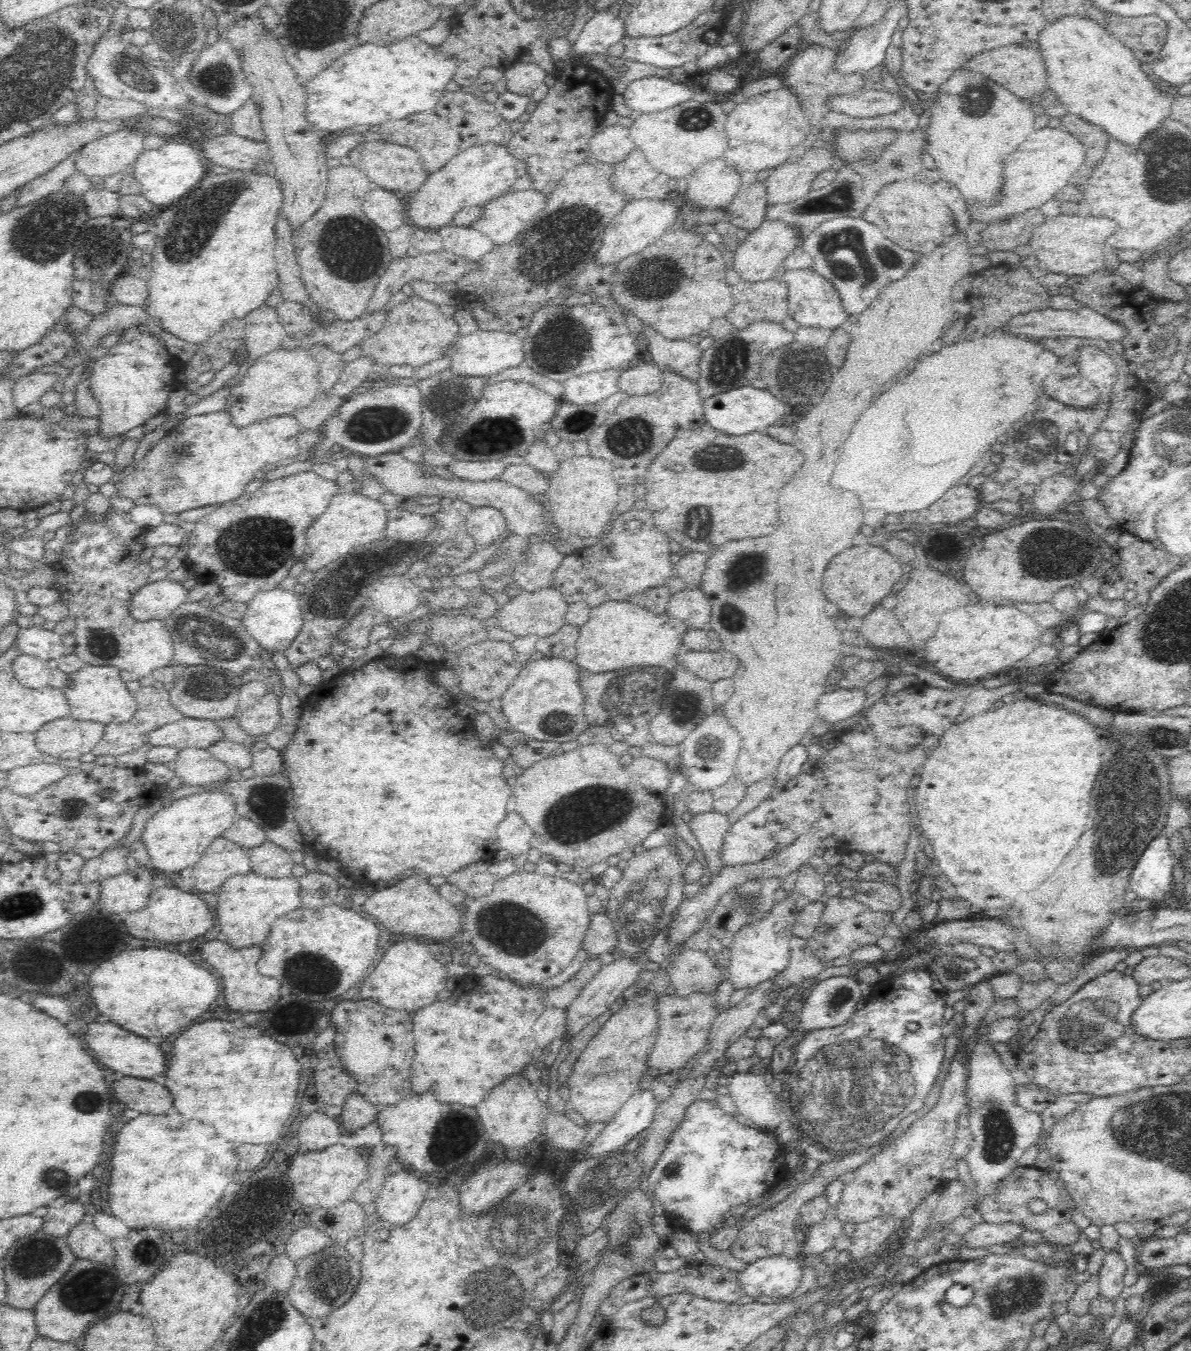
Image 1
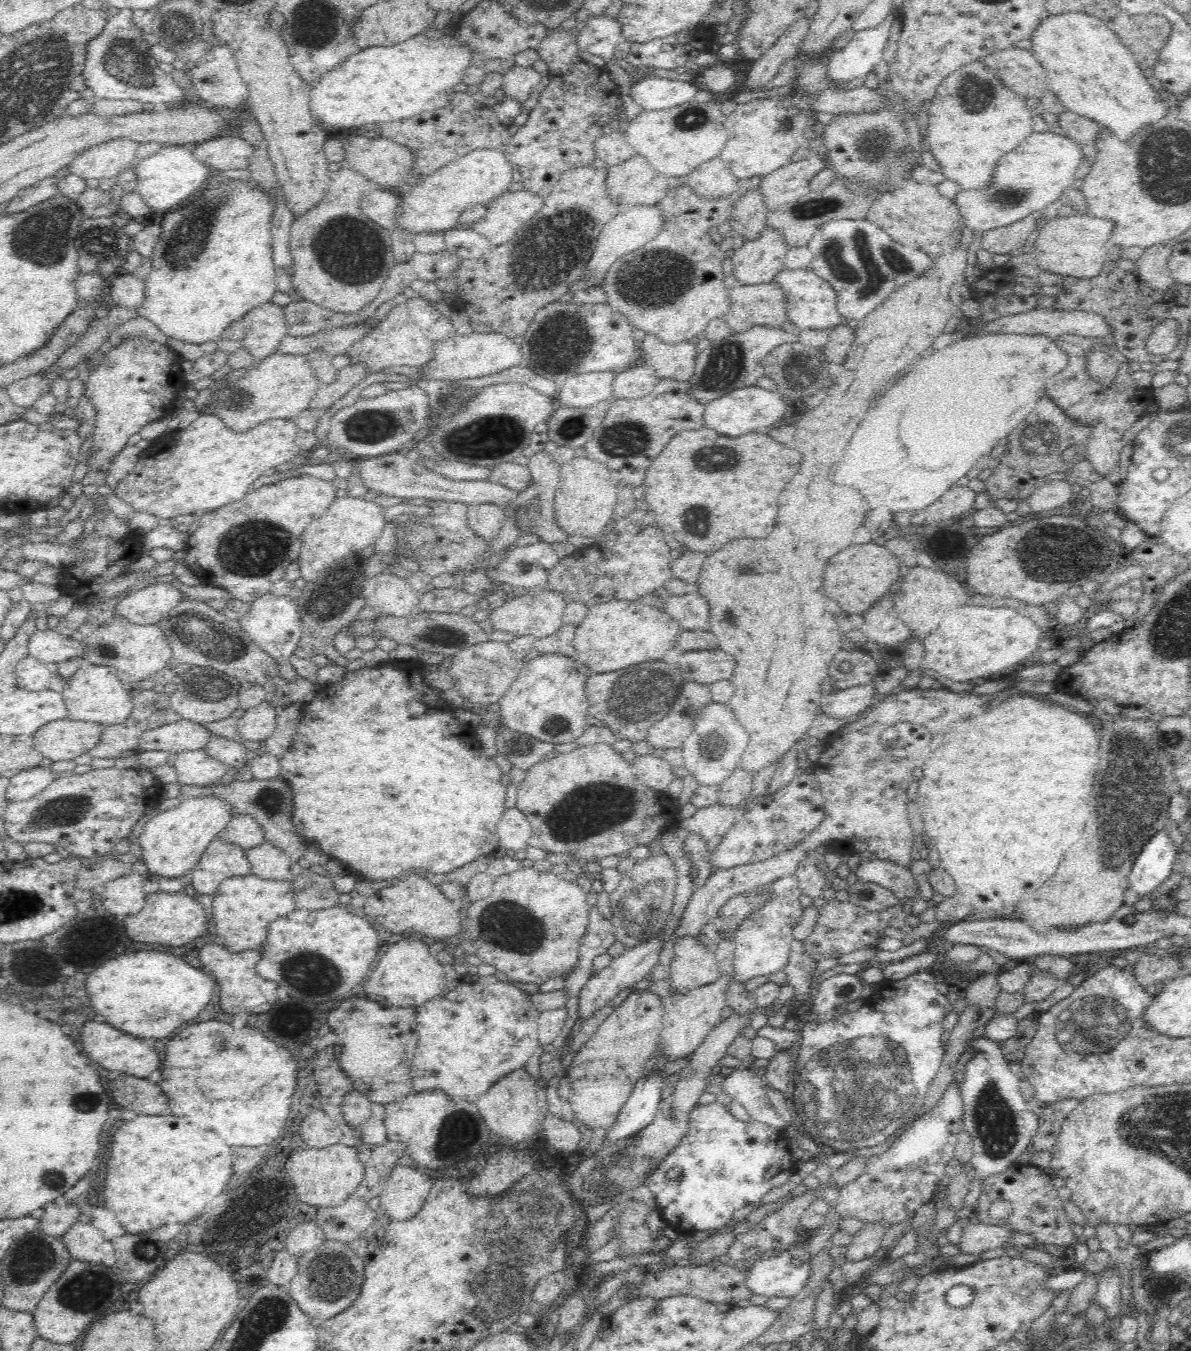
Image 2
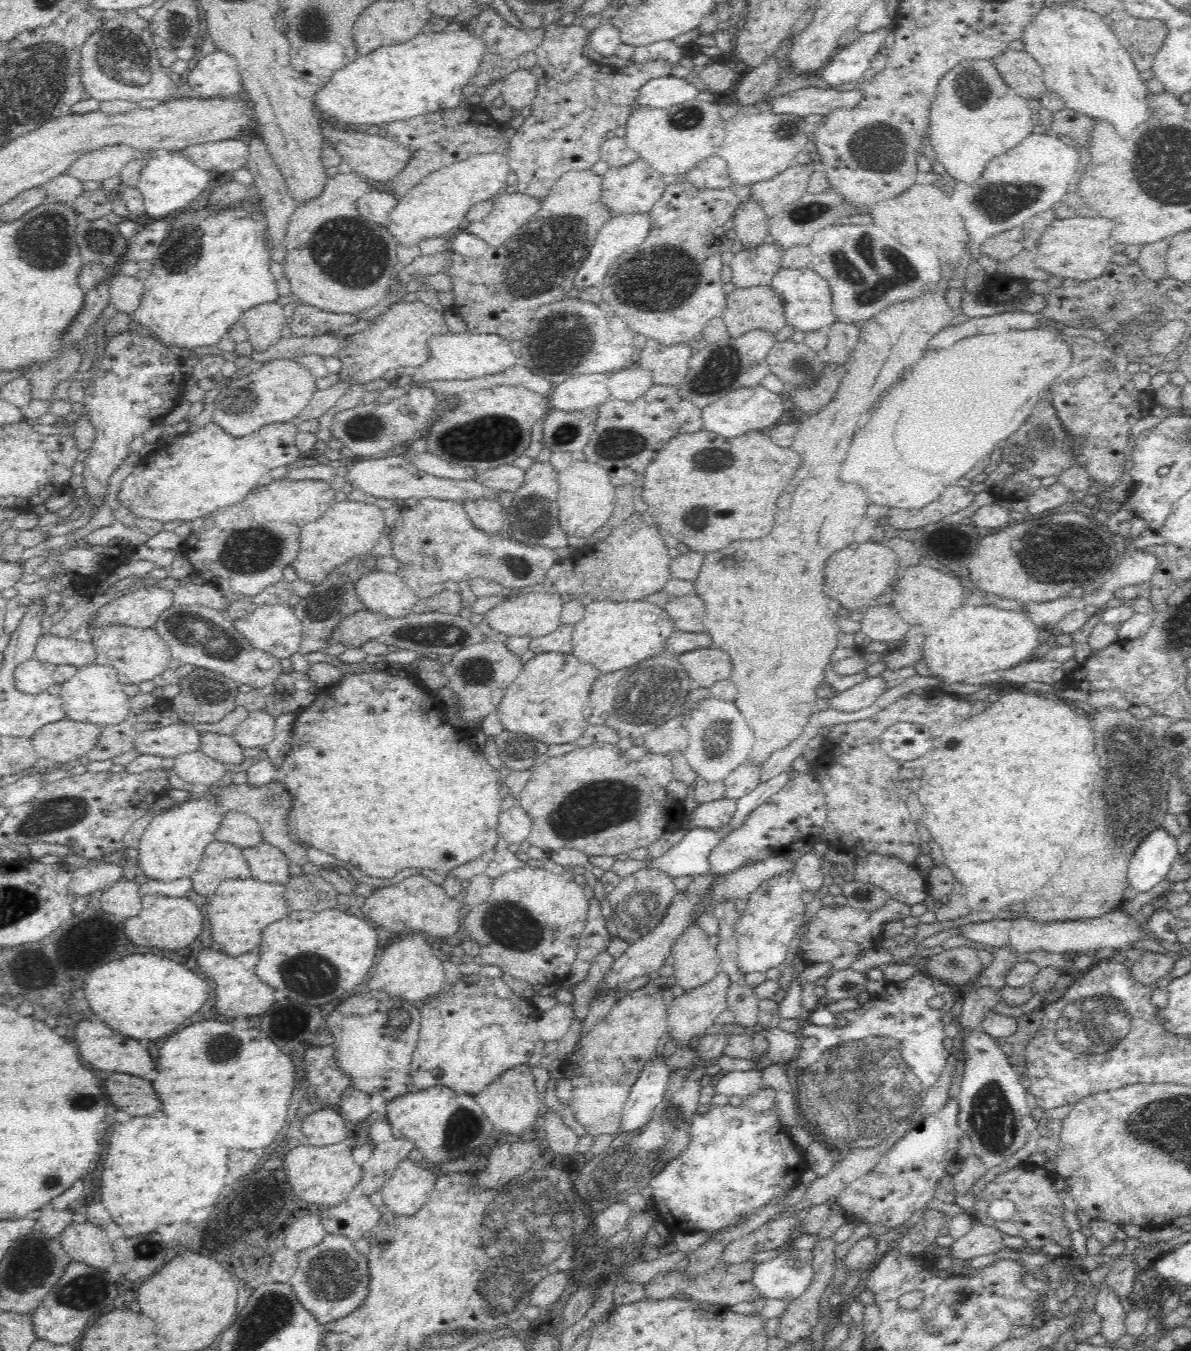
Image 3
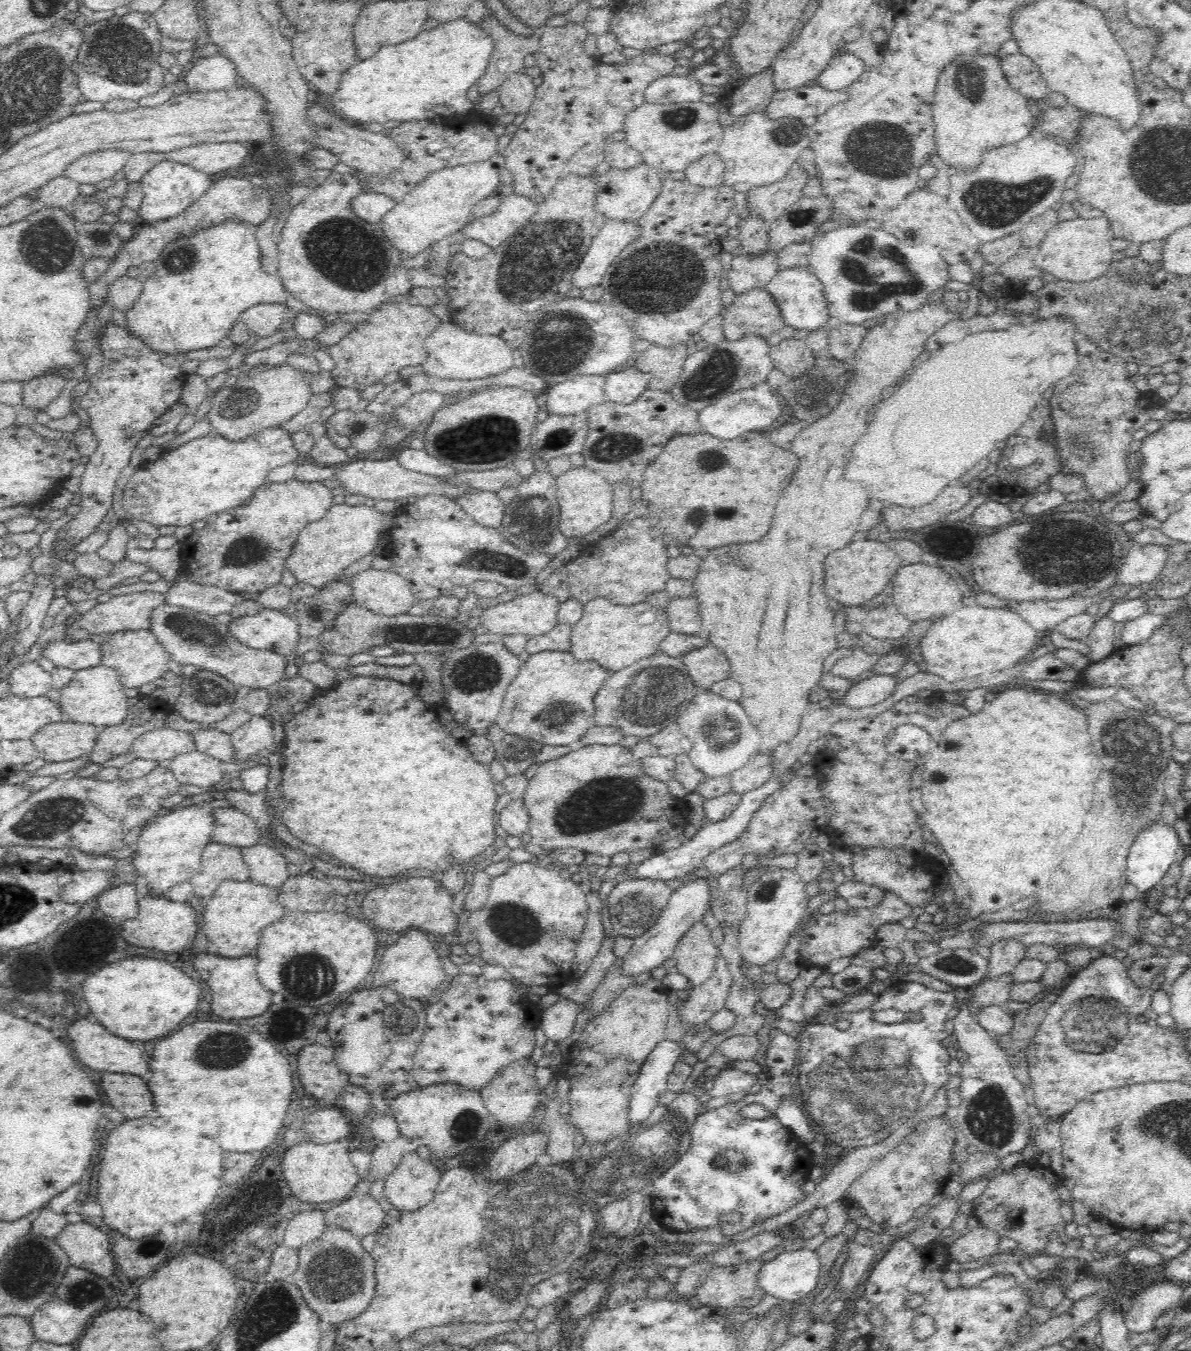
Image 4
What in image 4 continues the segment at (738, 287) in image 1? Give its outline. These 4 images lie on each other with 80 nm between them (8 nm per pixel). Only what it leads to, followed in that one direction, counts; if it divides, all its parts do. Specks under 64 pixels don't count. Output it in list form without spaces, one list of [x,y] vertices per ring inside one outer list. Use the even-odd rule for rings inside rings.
[[[751,288],[737,294],[722,316],[724,339],[729,341],[750,333],[767,339],[785,326],[780,308],[766,288]]]

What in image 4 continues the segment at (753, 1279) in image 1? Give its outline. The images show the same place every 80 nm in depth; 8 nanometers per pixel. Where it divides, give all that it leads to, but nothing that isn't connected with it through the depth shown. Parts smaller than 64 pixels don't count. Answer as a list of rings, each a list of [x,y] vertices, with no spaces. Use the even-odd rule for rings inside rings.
[[[802,1248],[766,1262],[758,1272],[758,1285],[765,1294],[794,1302],[815,1290],[820,1272],[819,1256],[814,1250]]]

